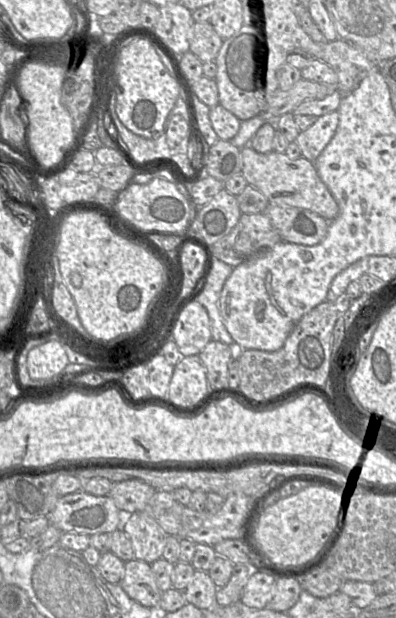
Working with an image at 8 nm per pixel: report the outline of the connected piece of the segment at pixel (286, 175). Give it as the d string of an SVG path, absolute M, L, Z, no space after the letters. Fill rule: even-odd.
M249 145L241 148L243 167L241 174L249 185L259 190L269 204L288 205L317 213L327 221L338 214L338 205L319 177L314 162L301 158L289 158L285 153L271 151L258 153Z

